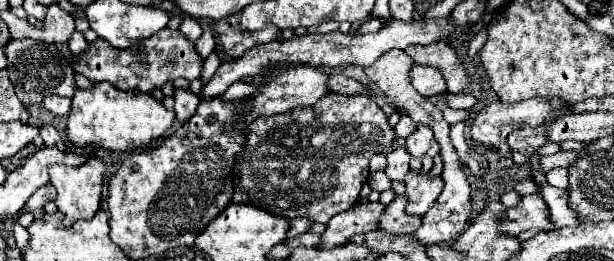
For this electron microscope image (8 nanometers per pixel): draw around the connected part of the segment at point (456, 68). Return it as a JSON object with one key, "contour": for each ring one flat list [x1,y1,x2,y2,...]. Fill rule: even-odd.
{"contour":[[433,42,429,46,421,46,421,44,413,44,405,48,407,54,411,54,411,58,417,58,417,64,425,64,425,66,433,66,437,70,441,70,441,74,447,80,449,92,467,92,471,78,465,72,465,64,461,62,461,56,457,54,457,50,447,44,447,42]]}

